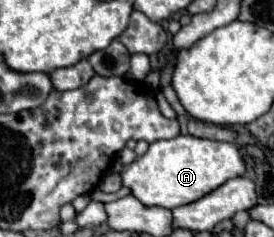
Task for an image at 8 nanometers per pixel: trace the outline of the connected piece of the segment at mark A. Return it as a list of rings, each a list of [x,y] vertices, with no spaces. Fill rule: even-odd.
[[[178,135],[174,139],[154,141],[148,151],[122,171],[122,185],[144,205],[156,205],[174,209],[188,205],[232,177],[244,173],[244,159],[240,157],[238,145],[220,143],[210,139],[196,139],[192,135]]]

